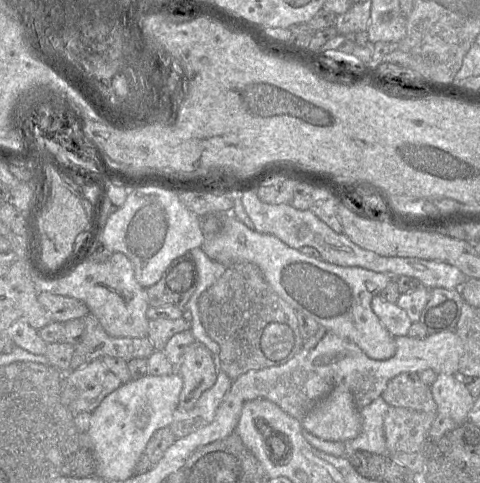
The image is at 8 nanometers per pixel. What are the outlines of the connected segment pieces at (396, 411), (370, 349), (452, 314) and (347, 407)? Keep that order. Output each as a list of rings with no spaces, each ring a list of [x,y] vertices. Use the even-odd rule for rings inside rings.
[[[390,406],[384,417],[387,453],[417,453],[437,412]]]
[[[225,213],[224,215],[221,215],[220,231],[217,233],[217,235],[212,240],[206,240],[204,237],[204,244],[202,245],[201,248],[203,249],[203,251],[206,253],[206,255],[209,258],[217,262],[223,263],[223,264],[254,263],[261,269],[266,281],[269,283],[271,288],[284,301],[286,301],[296,311],[296,313],[303,313],[307,315],[308,317],[313,318],[319,324],[319,326],[324,327],[327,332],[331,332],[339,337],[350,340],[351,342],[356,344],[369,358],[375,359],[375,360],[386,360],[394,356],[396,352],[396,345],[395,345],[395,340],[394,340],[395,337],[393,337],[388,332],[388,330],[380,322],[379,318],[374,314],[371,308],[371,300],[374,296],[378,295],[393,279],[400,277],[400,276],[396,276],[393,274],[387,274],[387,273],[377,273],[377,272],[370,271],[370,270],[367,270],[361,267],[342,267],[342,266],[328,263],[326,261],[323,261],[322,259],[316,259],[316,258],[310,257],[308,255],[301,253],[299,250],[288,246],[287,244],[282,242],[279,238],[277,238],[274,235],[259,233],[256,230],[251,230],[249,227],[245,226],[239,219],[237,219],[231,213]]]
[[[433,288],[418,322],[428,335],[455,330],[463,303],[459,289]]]
[[[345,385],[336,386],[304,416],[301,425],[320,439],[338,442],[356,438],[362,428],[359,409]]]

